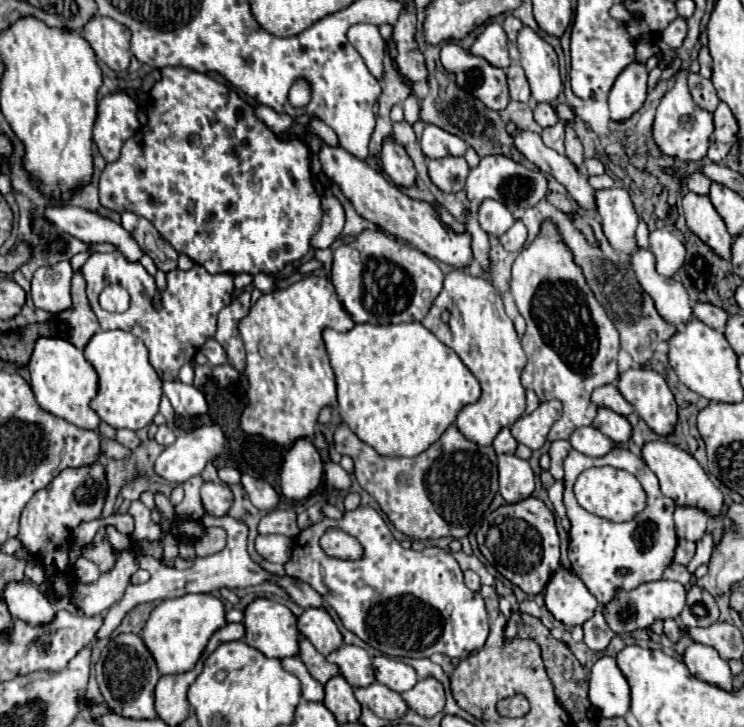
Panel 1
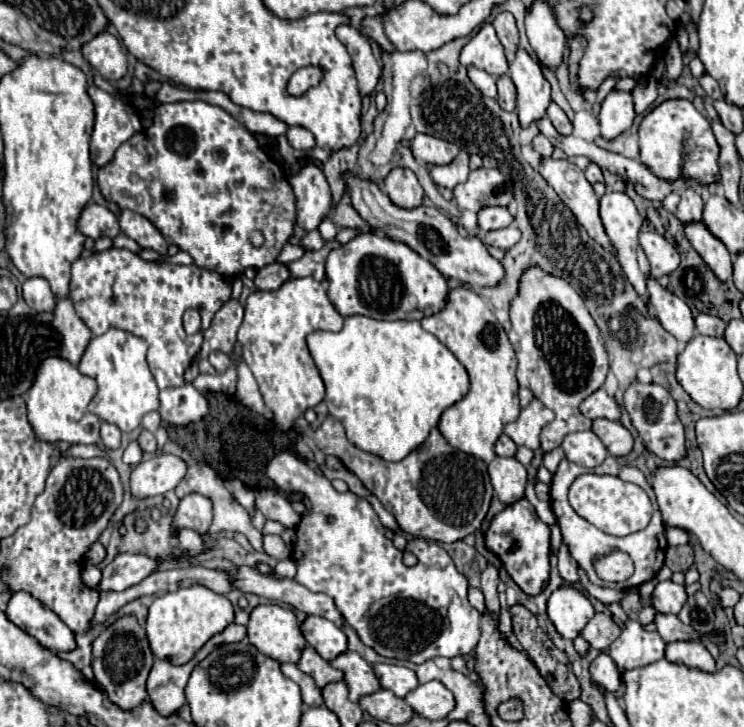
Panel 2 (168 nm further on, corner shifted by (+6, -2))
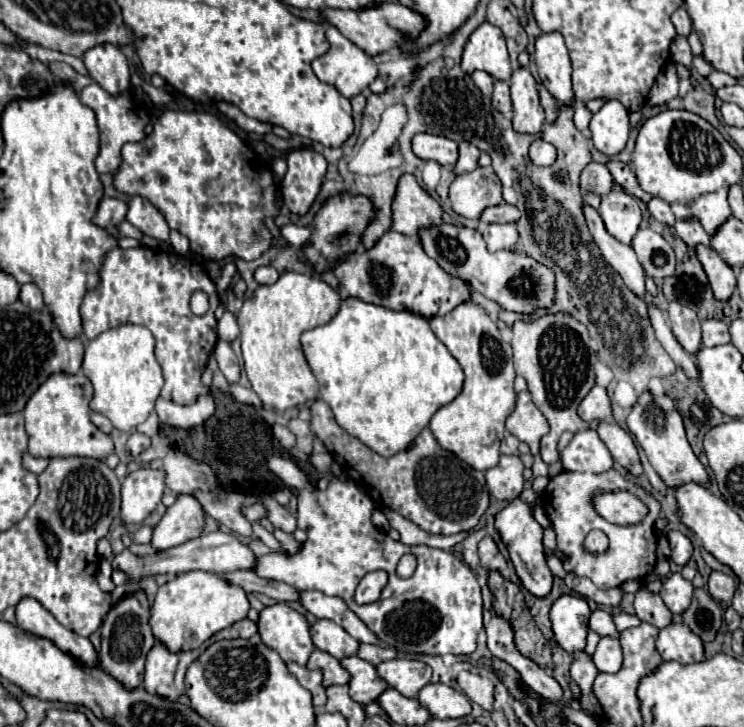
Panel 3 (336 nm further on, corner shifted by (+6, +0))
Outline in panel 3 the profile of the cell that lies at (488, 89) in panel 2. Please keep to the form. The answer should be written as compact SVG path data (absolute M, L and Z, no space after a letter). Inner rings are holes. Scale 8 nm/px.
M474 71L474 73L472 73L472 81L476 83L476 87L478 87L484 95L492 95L494 79L492 79L486 71Z

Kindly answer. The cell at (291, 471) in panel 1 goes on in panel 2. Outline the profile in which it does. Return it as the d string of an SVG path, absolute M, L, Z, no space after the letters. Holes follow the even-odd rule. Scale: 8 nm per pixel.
M282 451L268 463L266 469L266 475L282 493L302 493L312 503L312 509L304 513L298 523L298 539L294 543L294 563L298 567L296 581L310 591L330 595L344 621L358 633L362 643L372 647L382 657L424 663L438 655L448 659L468 655L480 639L480 613L468 603L468 581L456 571L450 555L436 543L412 539L408 541L408 549L416 555L418 563L414 567L406 567L402 553L384 537L384 525L372 505L352 491L338 493L326 477L318 475L306 462L294 451Z

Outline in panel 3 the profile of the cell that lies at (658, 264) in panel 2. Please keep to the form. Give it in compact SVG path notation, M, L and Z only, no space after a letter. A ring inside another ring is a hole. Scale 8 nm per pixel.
M638 229L632 239L632 249L636 251L646 275L652 279L666 279L674 275L674 251L660 233L652 229Z

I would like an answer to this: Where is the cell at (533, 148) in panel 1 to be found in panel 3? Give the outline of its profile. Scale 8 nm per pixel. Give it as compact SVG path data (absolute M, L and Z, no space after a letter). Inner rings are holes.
M590 205L584 207L584 215L586 215L586 223L590 227L590 233L594 237L594 243L600 247L604 259L614 267L616 273L620 273L620 277L624 279L624 285L634 295L642 297L646 293L646 289L644 289L644 269L642 269L640 261L636 259L636 253L632 251L632 247L614 239L606 231L604 221L598 215L598 211L592 209Z

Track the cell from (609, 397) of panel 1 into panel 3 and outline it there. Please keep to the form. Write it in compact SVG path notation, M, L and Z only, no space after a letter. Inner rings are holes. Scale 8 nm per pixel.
M594 385L594 387L590 389L590 393L584 397L584 401L580 403L578 415L580 415L584 421L594 421L594 419L604 421L604 419L610 419L612 409L610 409L610 399L608 399L608 395L606 395L606 389Z

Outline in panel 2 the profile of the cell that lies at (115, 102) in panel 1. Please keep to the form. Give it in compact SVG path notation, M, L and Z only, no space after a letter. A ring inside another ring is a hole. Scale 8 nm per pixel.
M96 85L88 87L88 95L96 109L96 121L90 139L90 155L92 161L102 167L112 159L114 151L124 141L128 141L134 133L142 129L142 125L135 108L126 103L120 95L106 93Z

